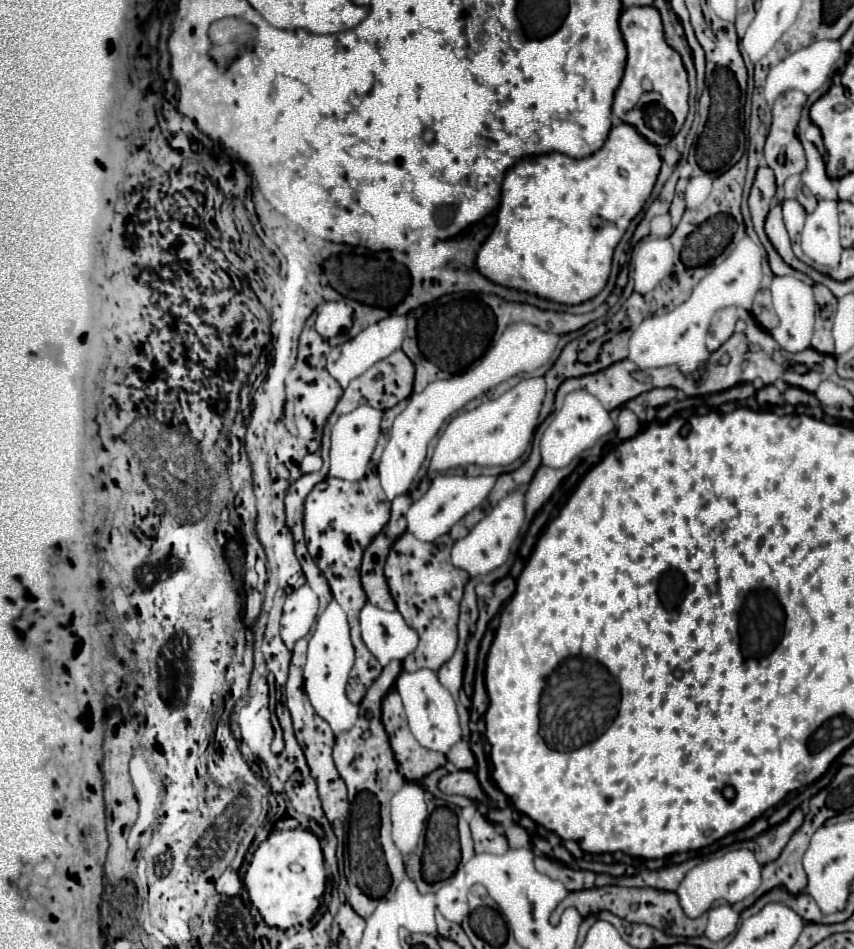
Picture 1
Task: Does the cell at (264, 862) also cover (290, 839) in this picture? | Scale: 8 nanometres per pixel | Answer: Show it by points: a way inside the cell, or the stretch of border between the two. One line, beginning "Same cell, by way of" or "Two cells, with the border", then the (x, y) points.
Same cell, by way of (289, 848)

